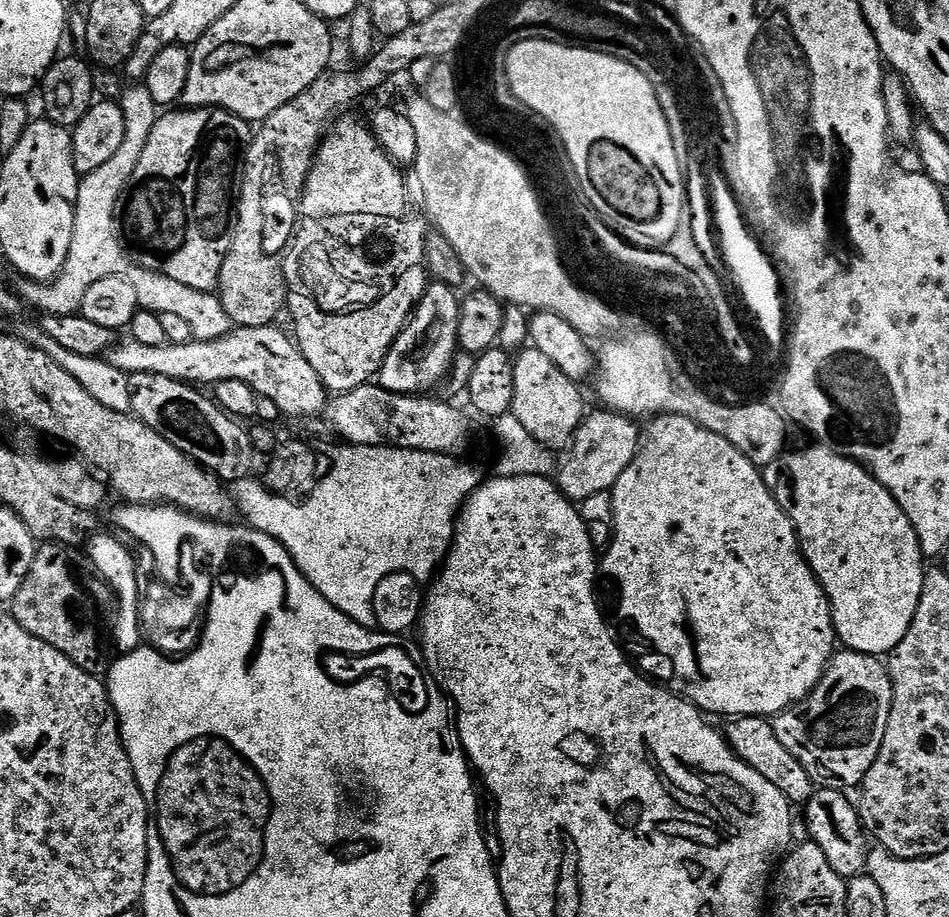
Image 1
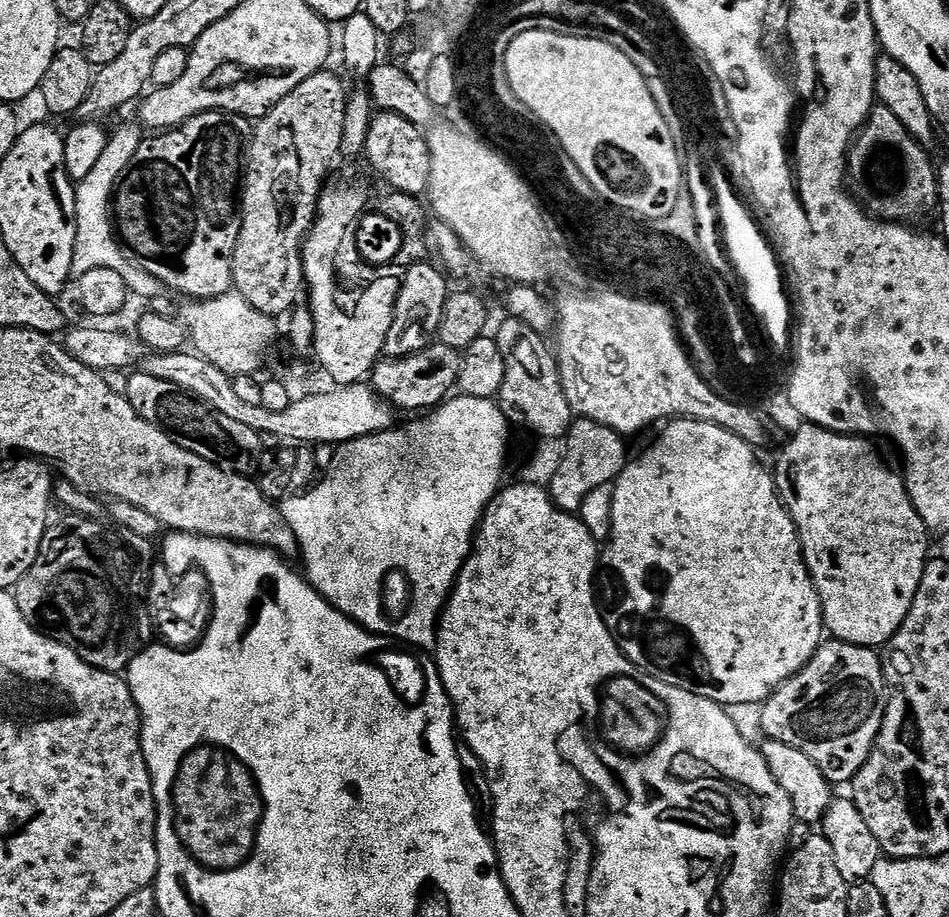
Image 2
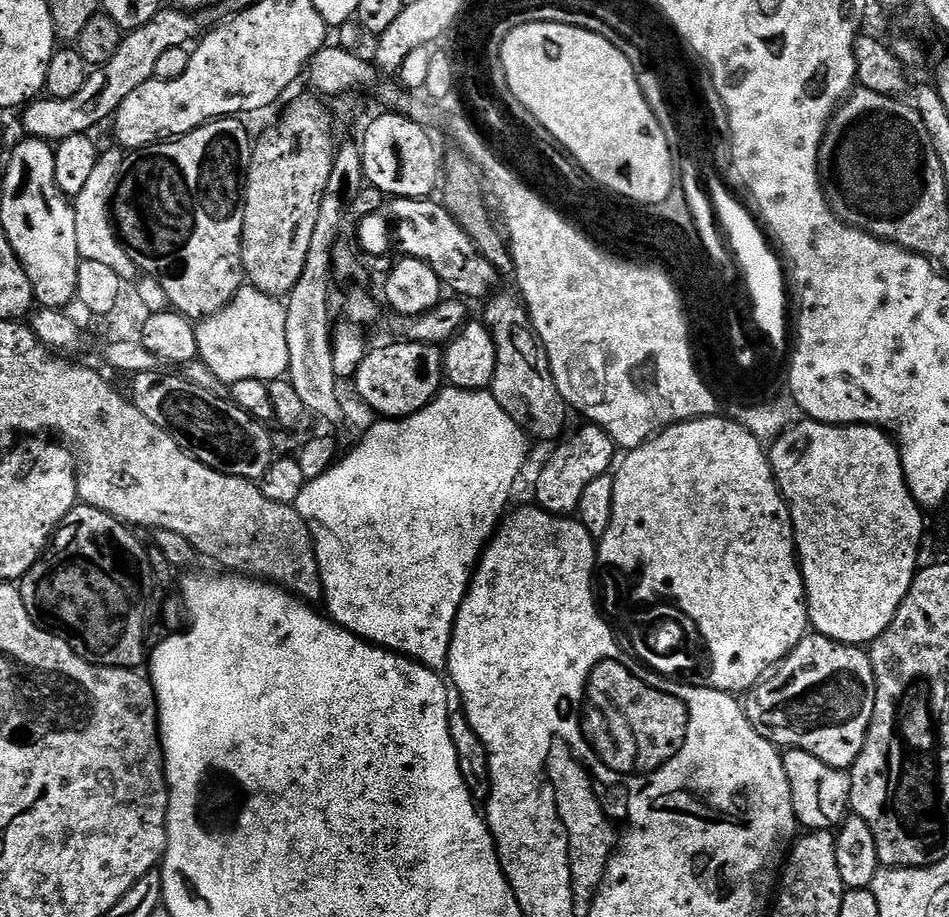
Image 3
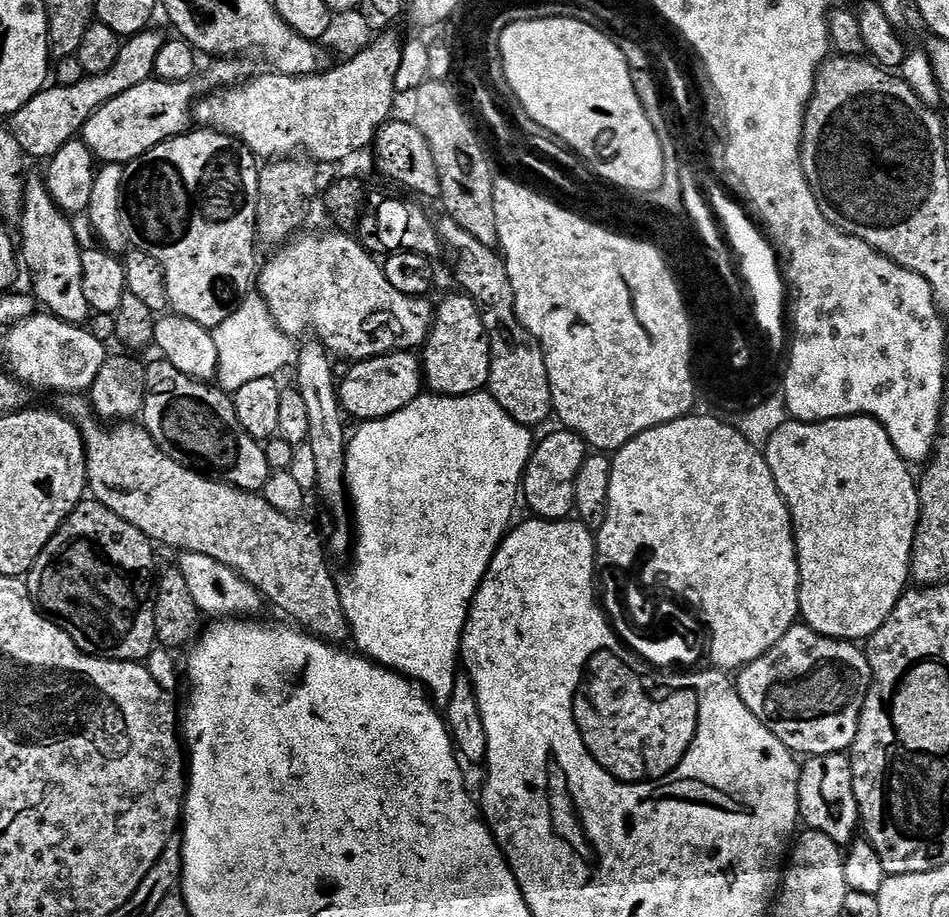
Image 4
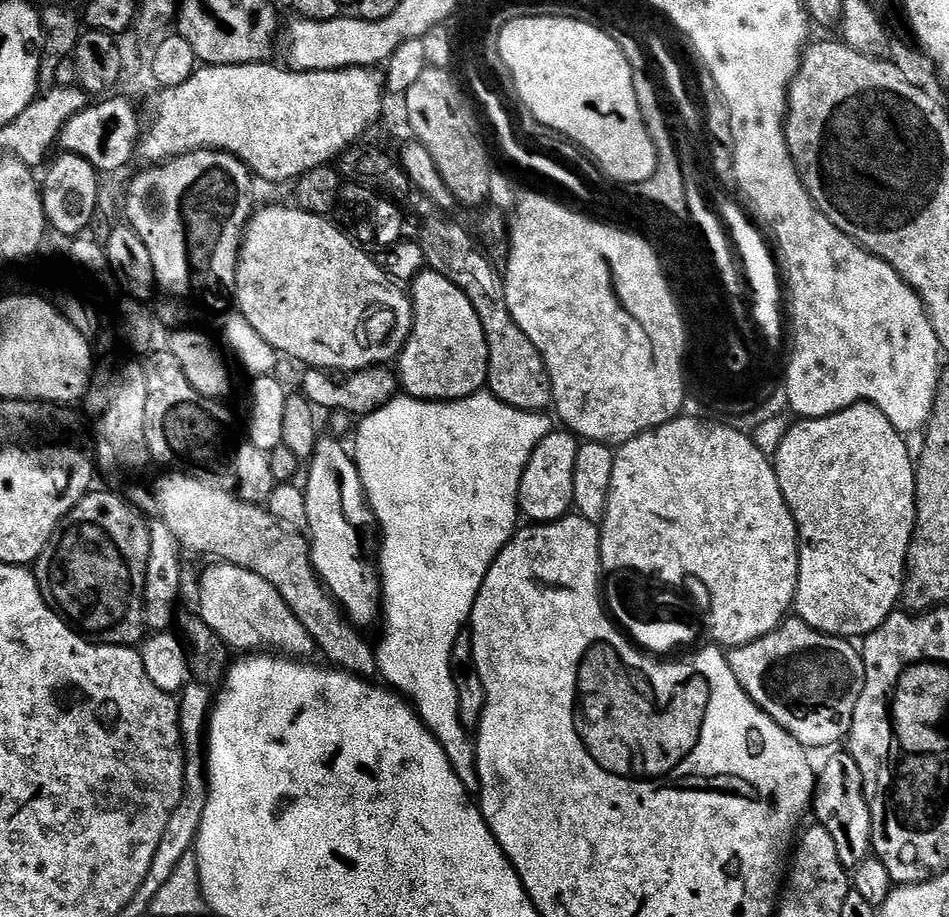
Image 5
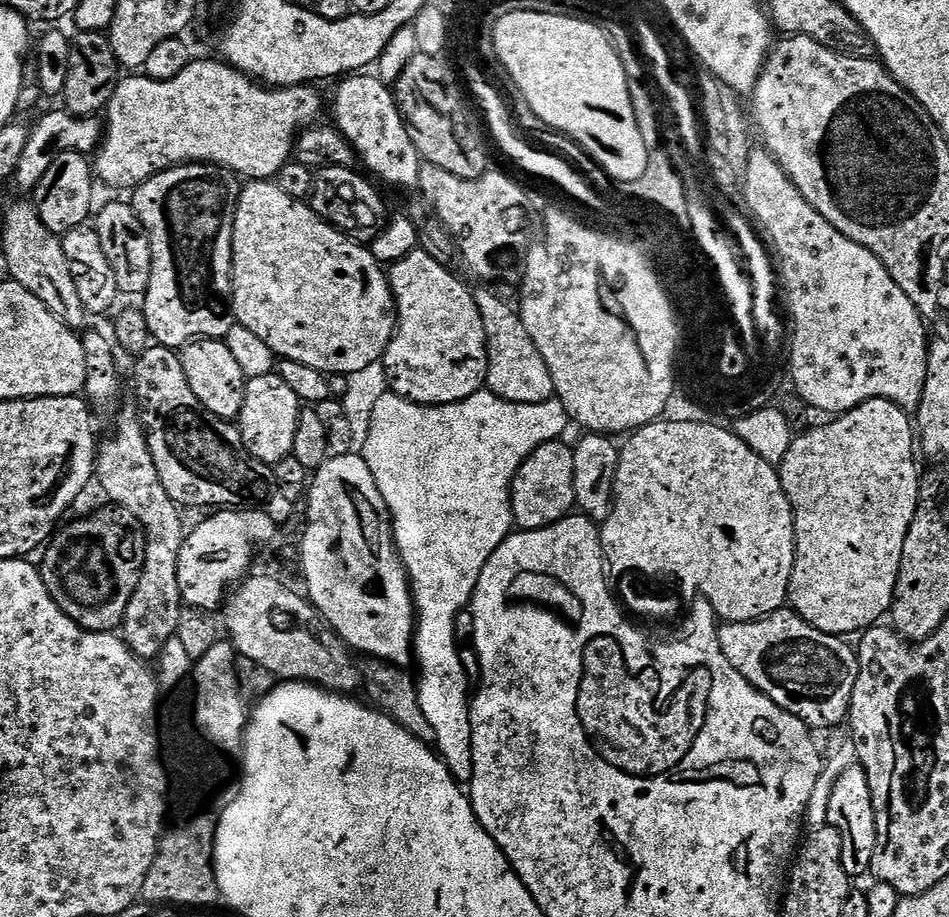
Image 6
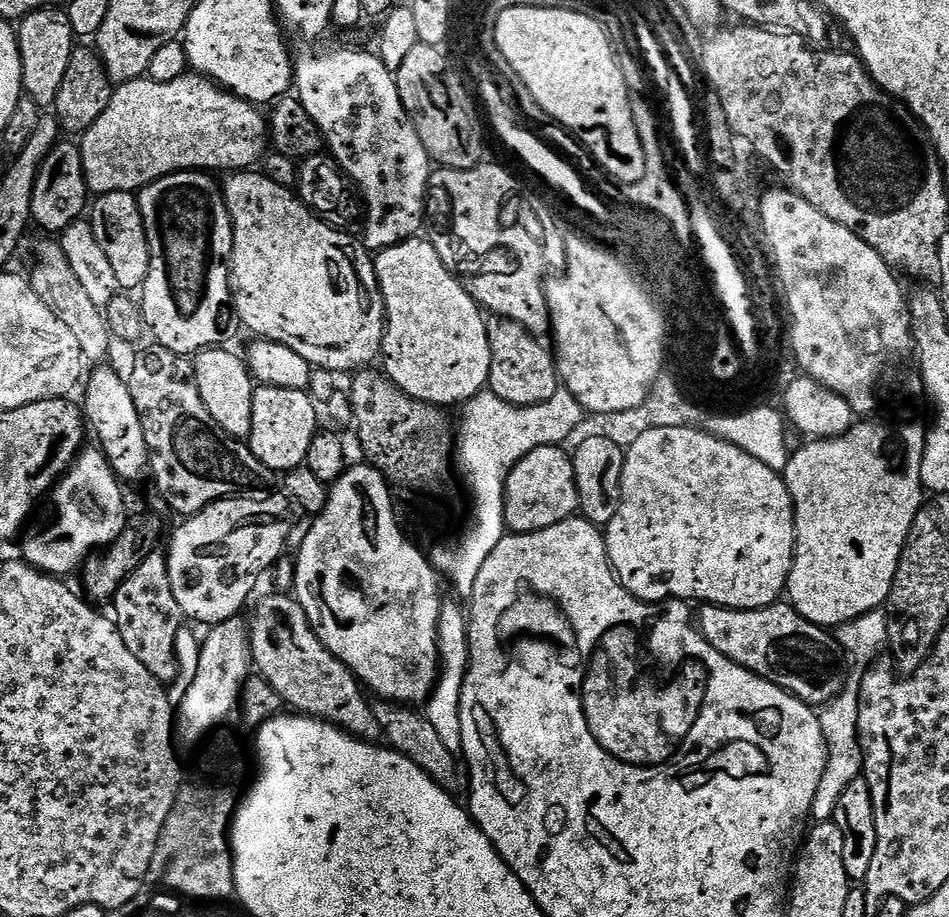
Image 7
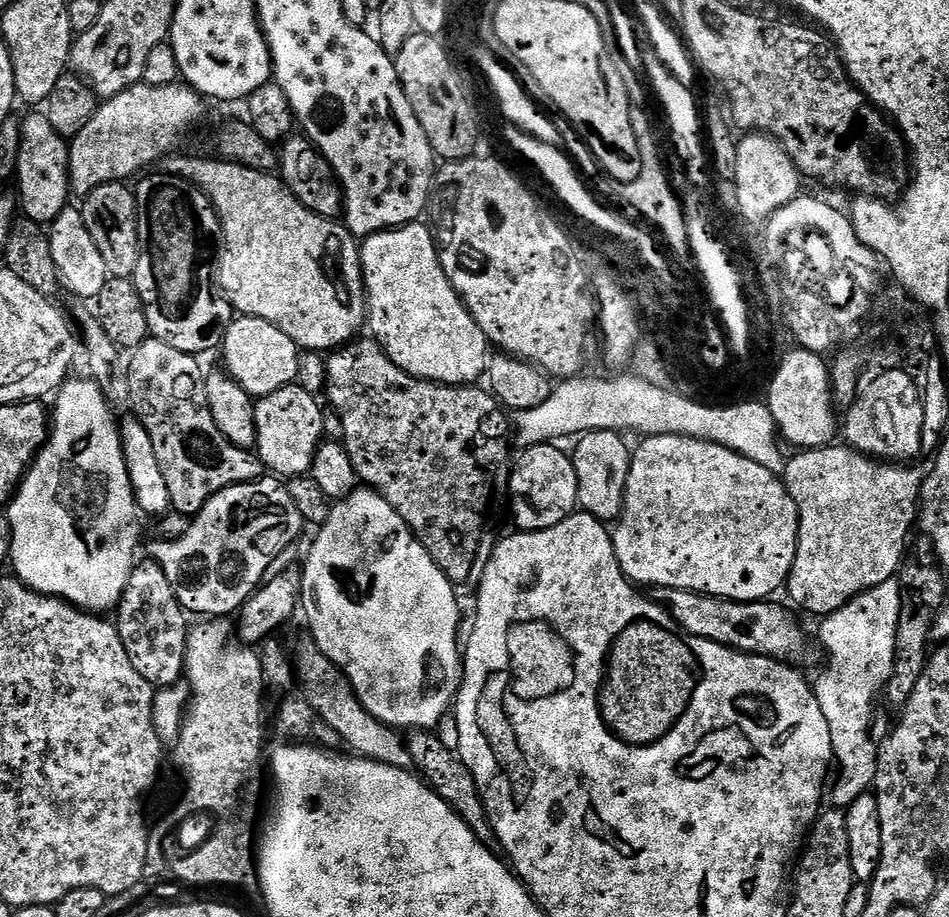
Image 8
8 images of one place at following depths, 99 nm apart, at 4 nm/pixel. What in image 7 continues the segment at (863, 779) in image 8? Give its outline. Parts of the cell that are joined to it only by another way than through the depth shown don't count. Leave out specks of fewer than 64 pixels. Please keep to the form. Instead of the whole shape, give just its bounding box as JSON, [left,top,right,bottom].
[811,609,888,823]

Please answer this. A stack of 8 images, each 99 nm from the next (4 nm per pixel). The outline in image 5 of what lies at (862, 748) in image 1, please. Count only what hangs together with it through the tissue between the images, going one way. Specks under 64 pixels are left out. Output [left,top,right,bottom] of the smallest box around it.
[727,618,864,749]

